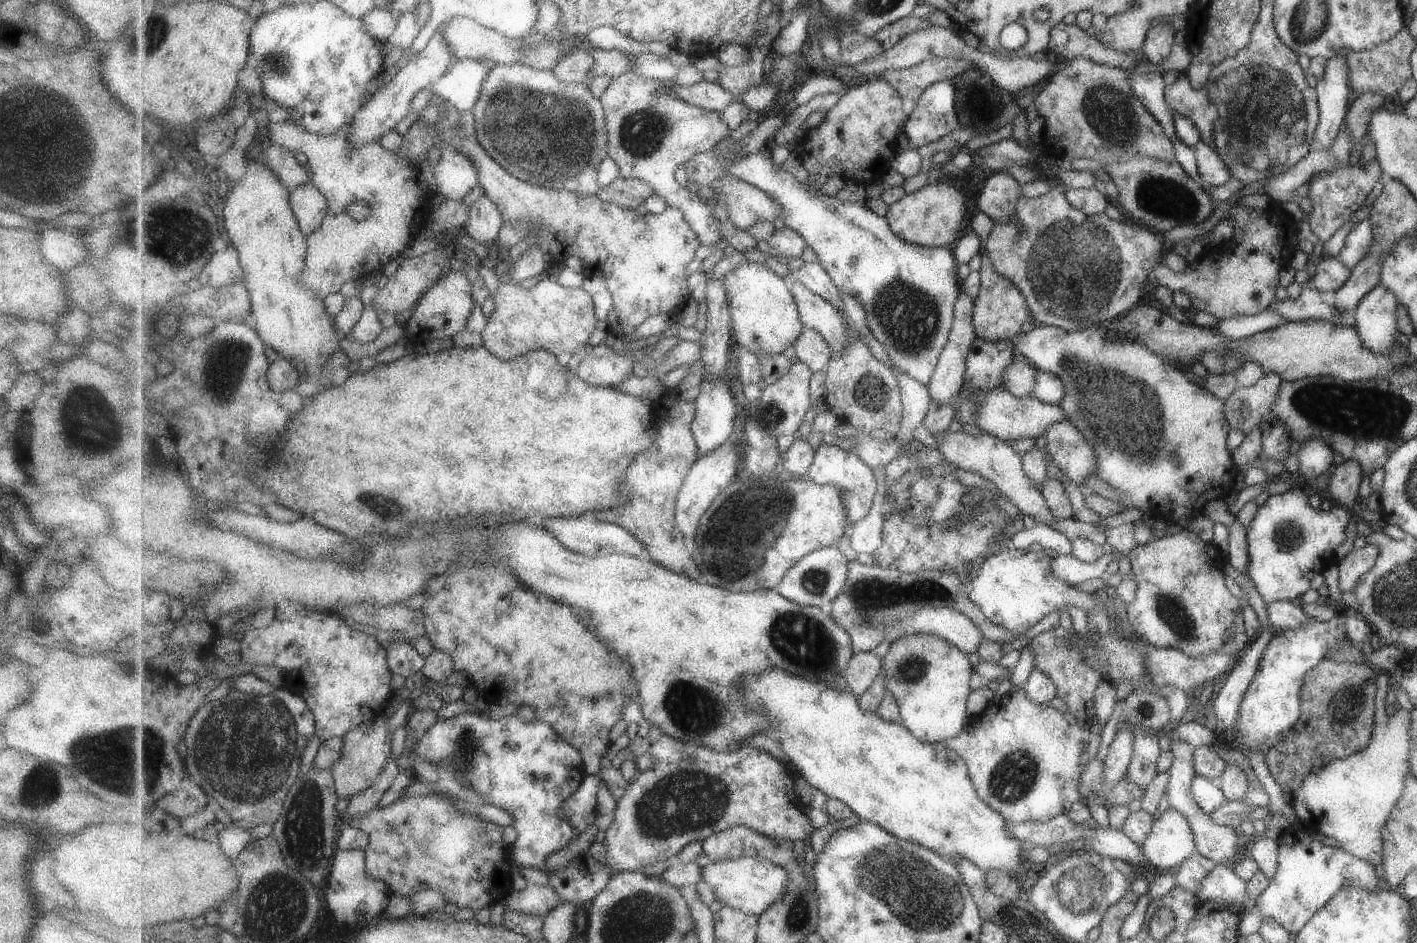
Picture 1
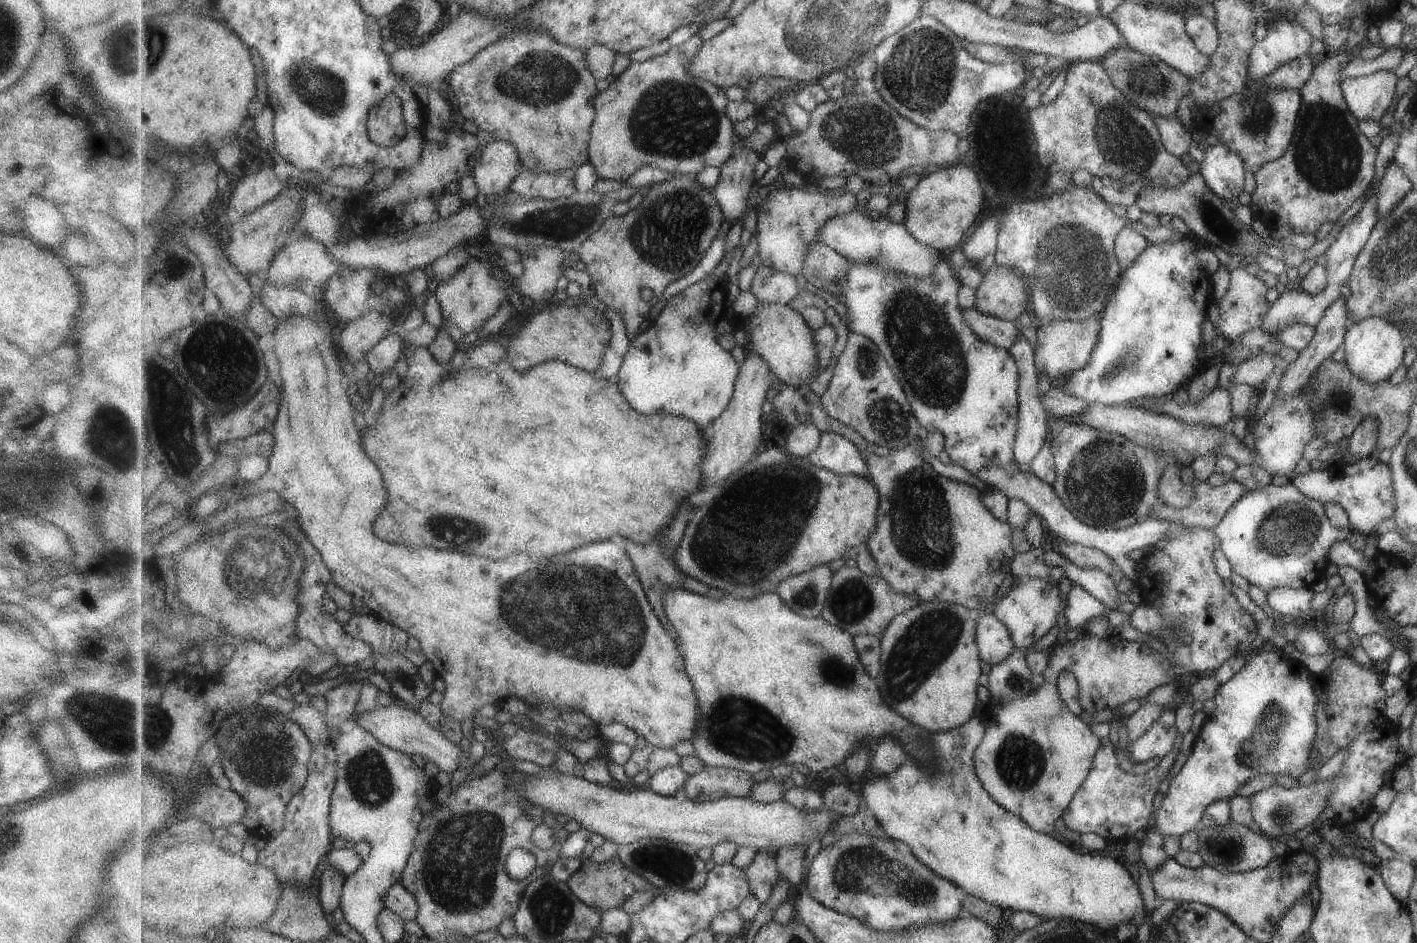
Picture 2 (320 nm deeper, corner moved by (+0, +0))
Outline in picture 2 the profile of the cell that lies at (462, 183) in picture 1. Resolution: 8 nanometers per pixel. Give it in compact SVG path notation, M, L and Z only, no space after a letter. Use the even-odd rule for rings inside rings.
M497 139L481 148L471 169L477 189L487 196L507 194L520 172L517 148Z

